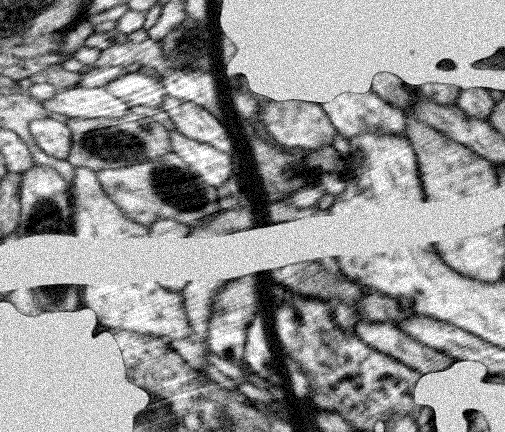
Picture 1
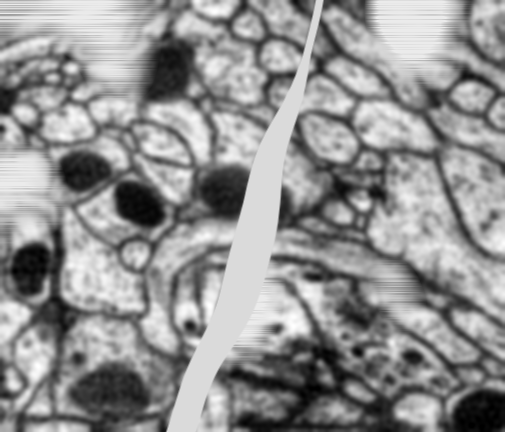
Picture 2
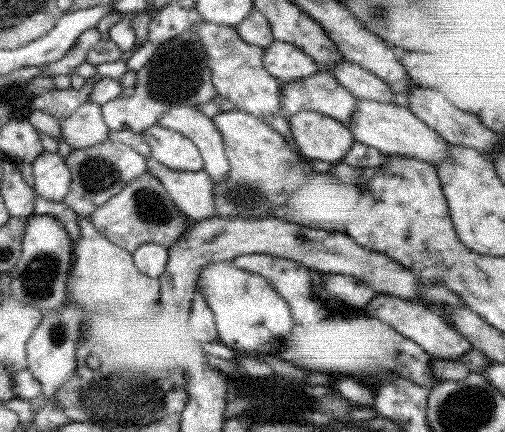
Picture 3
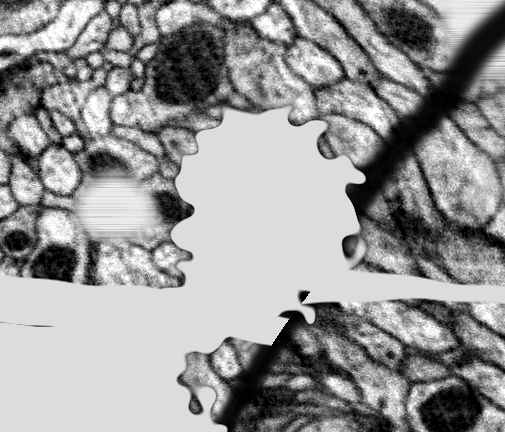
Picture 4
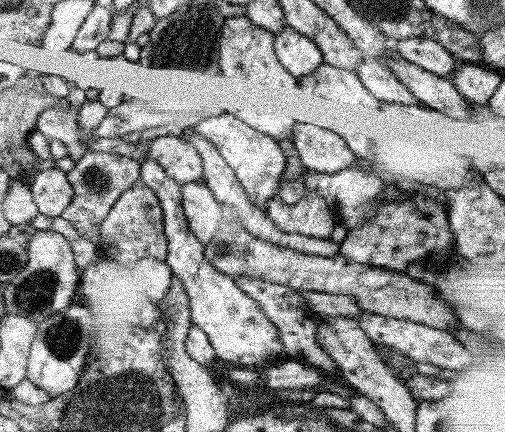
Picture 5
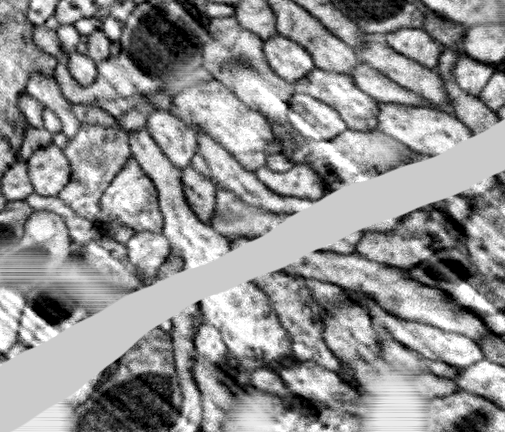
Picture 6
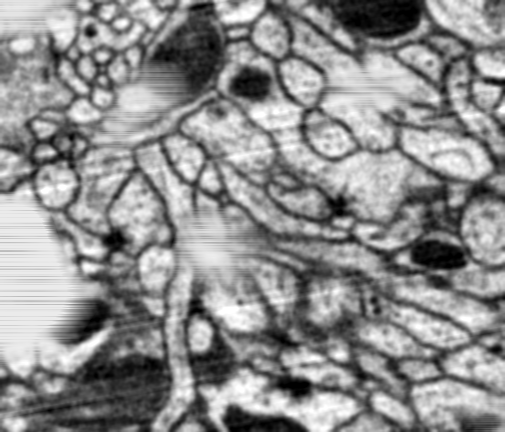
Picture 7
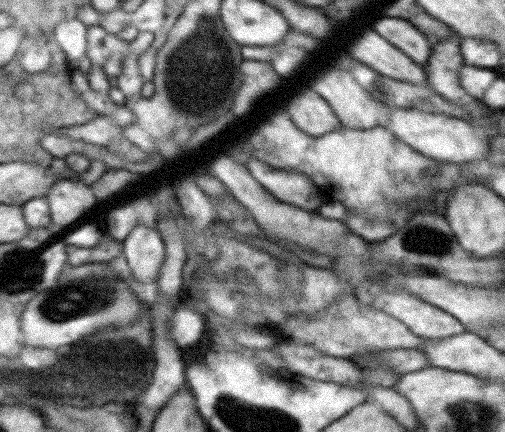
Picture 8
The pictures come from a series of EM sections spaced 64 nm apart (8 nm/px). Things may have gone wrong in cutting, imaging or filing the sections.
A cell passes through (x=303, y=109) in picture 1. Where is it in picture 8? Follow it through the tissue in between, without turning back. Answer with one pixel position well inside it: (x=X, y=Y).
(x=312, y=113)

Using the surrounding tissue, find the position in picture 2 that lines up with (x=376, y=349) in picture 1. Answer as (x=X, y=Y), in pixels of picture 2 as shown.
(x=405, y=326)

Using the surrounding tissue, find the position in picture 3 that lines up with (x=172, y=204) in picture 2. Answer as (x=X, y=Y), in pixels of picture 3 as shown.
(x=185, y=208)

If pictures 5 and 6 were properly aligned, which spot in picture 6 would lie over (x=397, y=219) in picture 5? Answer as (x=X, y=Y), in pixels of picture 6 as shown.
(x=410, y=222)

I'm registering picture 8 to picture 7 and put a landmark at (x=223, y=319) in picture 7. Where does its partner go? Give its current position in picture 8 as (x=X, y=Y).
(x=214, y=308)

